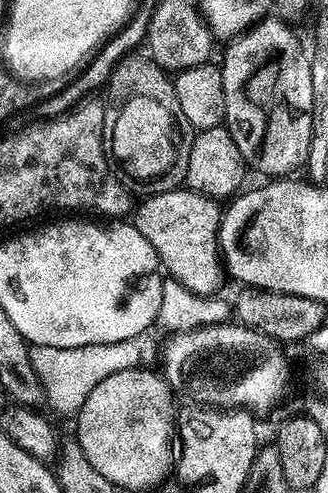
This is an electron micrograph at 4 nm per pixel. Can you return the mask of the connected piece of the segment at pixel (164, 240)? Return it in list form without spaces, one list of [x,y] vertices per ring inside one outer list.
[[[186,186],[168,188],[156,191],[148,200],[138,201],[133,212],[135,229],[153,246],[153,250],[159,255],[160,265],[166,270],[170,279],[185,286],[197,296],[214,297],[215,292],[225,281],[225,265],[221,259],[219,250],[219,222],[221,219],[221,204],[218,199],[204,196],[202,192],[193,192]]]

